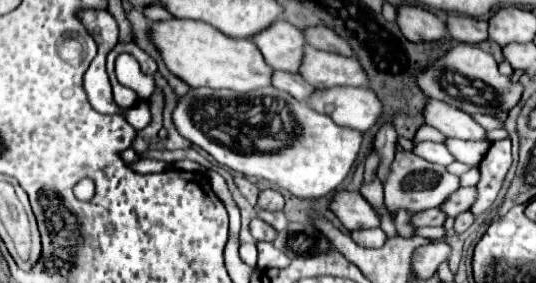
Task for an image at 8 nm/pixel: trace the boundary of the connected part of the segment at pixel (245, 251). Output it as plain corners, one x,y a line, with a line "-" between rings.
255,242
243,244
243,246
239,248
239,256
241,256
241,260
243,260
245,264
255,266
255,264
257,264
257,248
255,248

